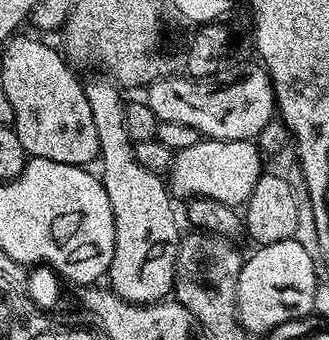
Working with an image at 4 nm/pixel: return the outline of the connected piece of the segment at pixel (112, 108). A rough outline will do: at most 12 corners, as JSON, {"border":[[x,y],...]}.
{"border":[[120,87],[85,89],[115,247],[105,278],[162,302],[181,233],[168,183],[145,168]]}

